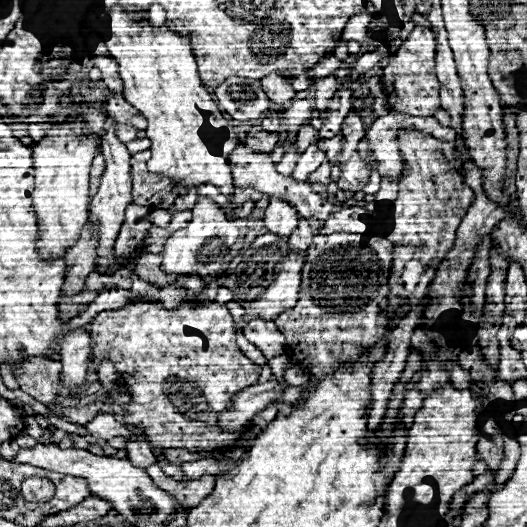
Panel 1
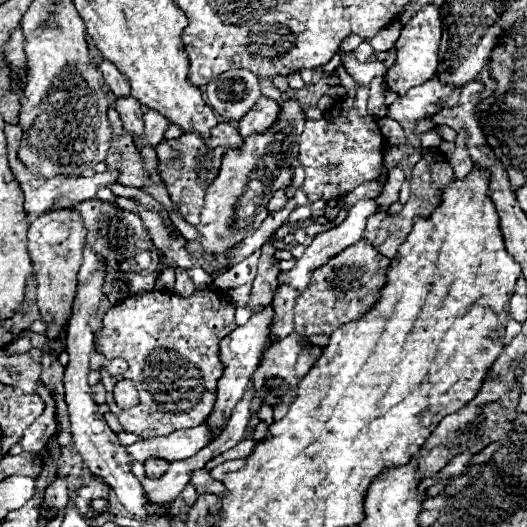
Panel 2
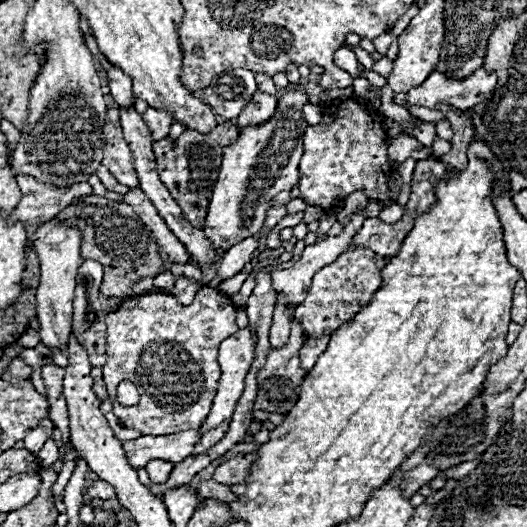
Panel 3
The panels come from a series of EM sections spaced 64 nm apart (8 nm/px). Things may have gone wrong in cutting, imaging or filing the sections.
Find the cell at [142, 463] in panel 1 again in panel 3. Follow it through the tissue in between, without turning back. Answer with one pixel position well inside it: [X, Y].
[159, 470]

